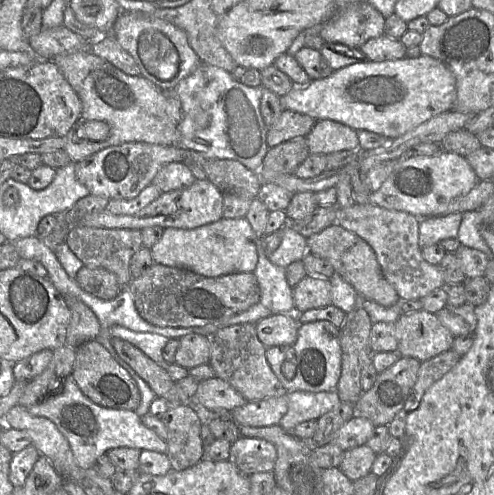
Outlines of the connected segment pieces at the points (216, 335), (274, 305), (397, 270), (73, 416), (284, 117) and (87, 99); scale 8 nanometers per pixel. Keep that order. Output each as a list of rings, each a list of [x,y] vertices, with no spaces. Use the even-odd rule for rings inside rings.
[[[242,323],[221,328],[209,335],[209,364],[215,376],[230,384],[248,402],[286,395],[286,390],[275,376],[266,359],[266,348],[259,340],[253,323]]]
[[[258,238],[258,262],[254,274],[260,287],[260,301],[272,314],[292,315],[293,288],[286,279],[286,268],[273,264],[263,249],[263,239]]]
[[[355,203],[351,207],[337,207],[335,223],[363,238],[374,250],[385,279],[402,300],[419,300],[445,282],[439,265],[431,265],[421,256],[418,243],[420,219],[410,213],[381,206]]]
[[[72,374],[64,380],[58,393],[26,409],[32,415],[48,418],[56,425],[67,439],[81,470],[91,469],[100,456],[116,448],[134,448],[165,454],[167,451],[166,441],[147,428],[135,411],[107,408],[93,403],[82,393]]]
[[[283,110],[276,123],[268,128],[268,147],[275,147],[294,138],[306,137],[315,123],[316,120],[308,115]]]
[[[90,50],[56,56],[52,59],[65,79],[79,96],[82,103],[80,117],[64,136],[64,151],[73,163],[77,163],[101,150],[129,142],[144,142],[163,146],[180,145],[179,124],[167,113],[167,98],[163,91],[143,76],[128,75],[114,65],[93,54]],[[88,121],[103,121],[109,126],[109,137],[104,141],[84,140],[78,136],[78,129]]]

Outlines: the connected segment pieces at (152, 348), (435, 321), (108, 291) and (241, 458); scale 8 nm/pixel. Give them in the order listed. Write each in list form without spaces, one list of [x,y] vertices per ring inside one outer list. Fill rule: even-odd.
[[[113,326],[107,331],[110,338],[120,338],[139,348],[159,366],[167,368],[169,364],[163,359],[162,351],[168,342],[168,338],[155,333],[135,332],[123,326]]]
[[[425,310],[401,314],[394,324],[398,340],[396,353],[420,362],[451,349],[455,339],[436,314]]]
[[[83,266],[75,280],[84,291],[103,300],[116,298],[124,288],[114,273],[102,268]]]
[[[241,436],[231,444],[228,461],[247,476],[259,472],[272,472],[276,461],[276,449],[266,440]]]

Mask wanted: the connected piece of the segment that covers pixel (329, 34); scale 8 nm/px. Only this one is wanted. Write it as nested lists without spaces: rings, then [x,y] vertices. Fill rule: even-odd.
[[[358,1],[339,10],[319,33],[325,43],[360,48],[368,40],[384,35],[385,18],[371,4]]]

